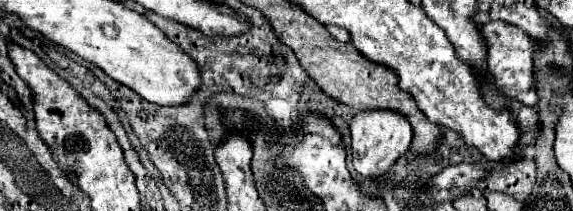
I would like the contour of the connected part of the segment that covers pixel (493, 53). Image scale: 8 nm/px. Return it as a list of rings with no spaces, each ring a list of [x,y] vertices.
[[[489,21],[489,23],[479,23],[479,31],[483,31],[483,39],[487,43],[487,65],[489,73],[495,77],[495,83],[501,91],[505,91],[507,97],[523,103],[523,105],[535,105],[537,103],[537,93],[533,89],[533,41],[529,35],[505,21]]]

